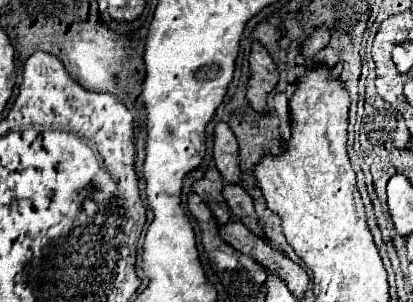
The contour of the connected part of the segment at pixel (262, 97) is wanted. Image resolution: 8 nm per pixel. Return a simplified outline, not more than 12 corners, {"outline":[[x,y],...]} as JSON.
{"outline":[[258,40],[250,48],[246,94],[266,112],[266,96],[278,82],[270,54]]}

